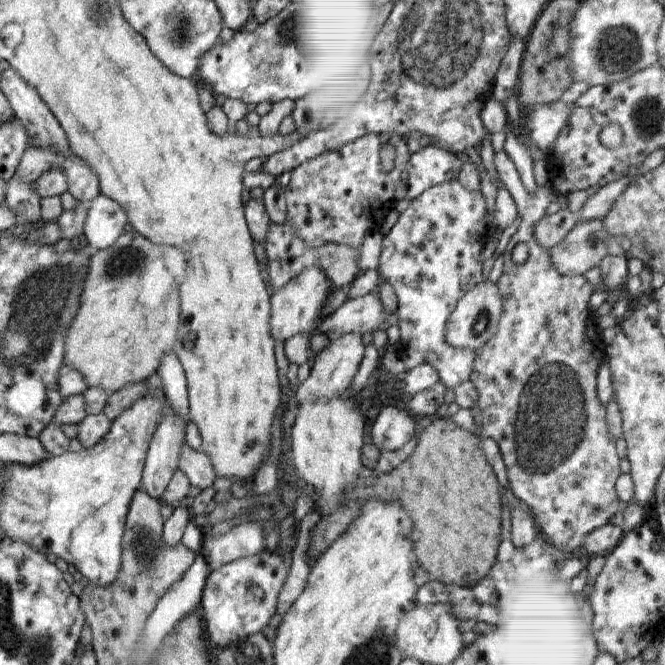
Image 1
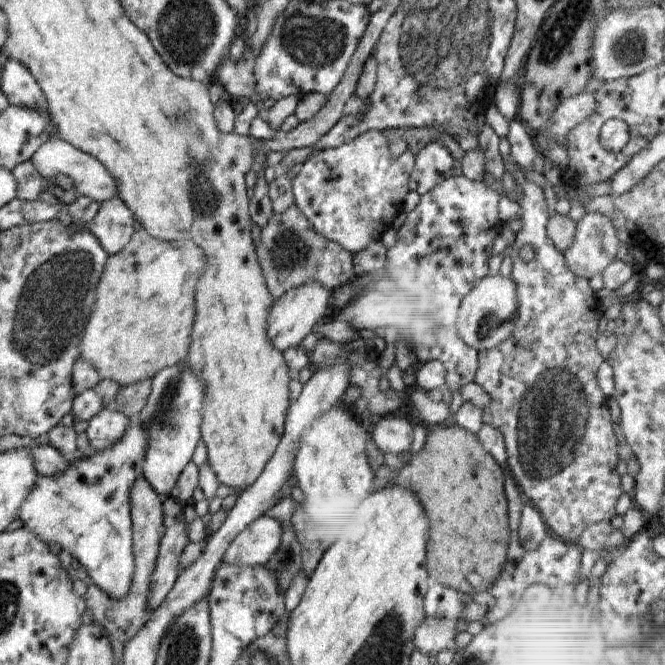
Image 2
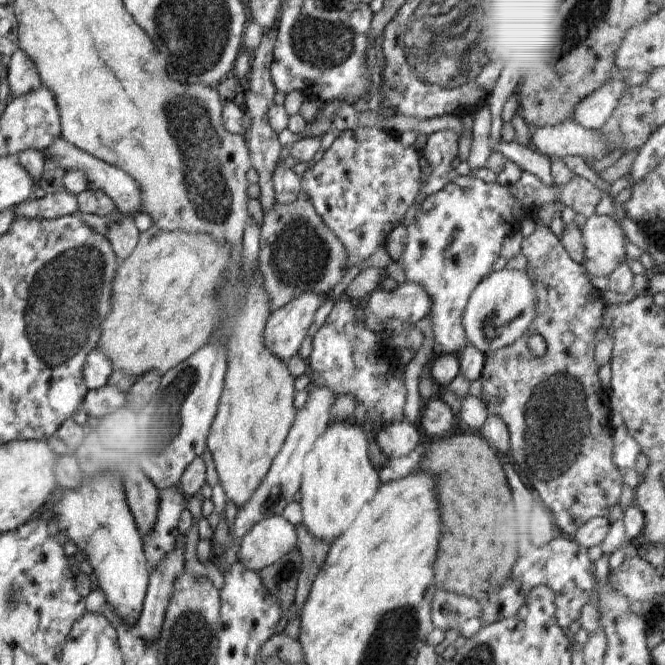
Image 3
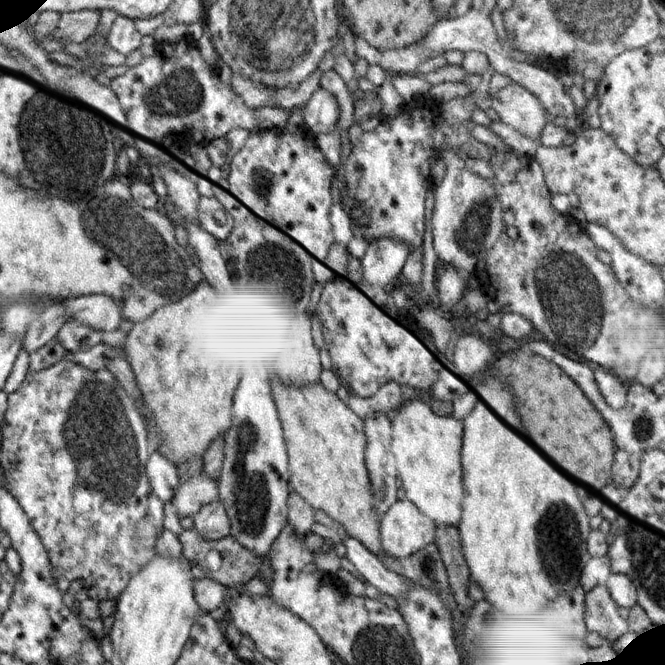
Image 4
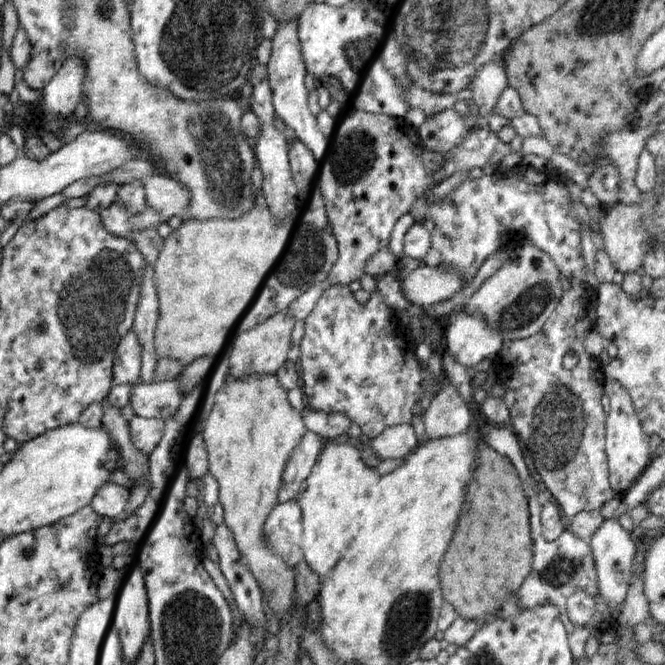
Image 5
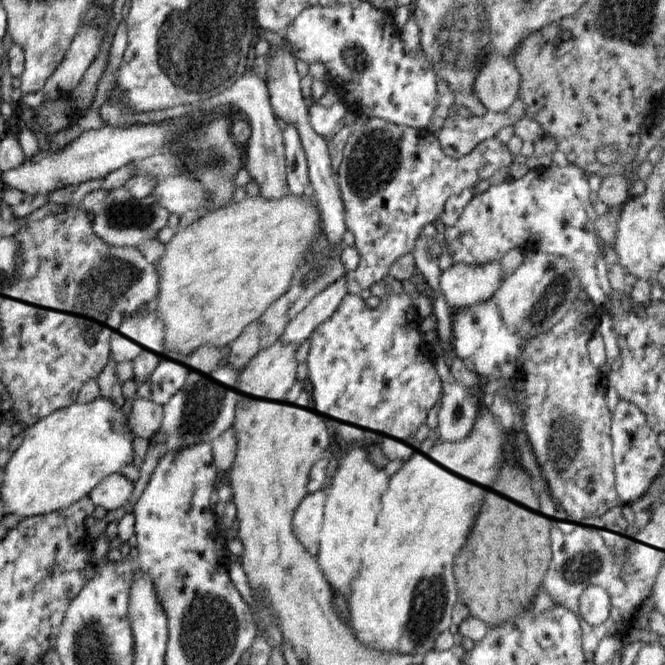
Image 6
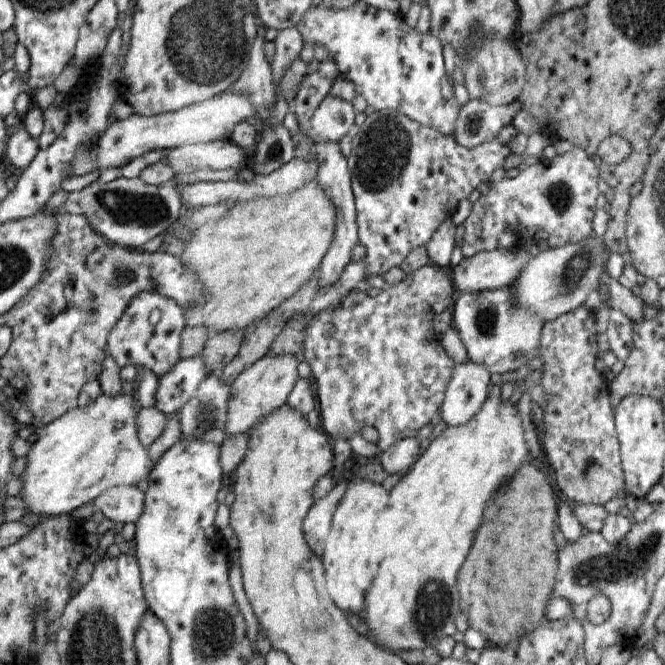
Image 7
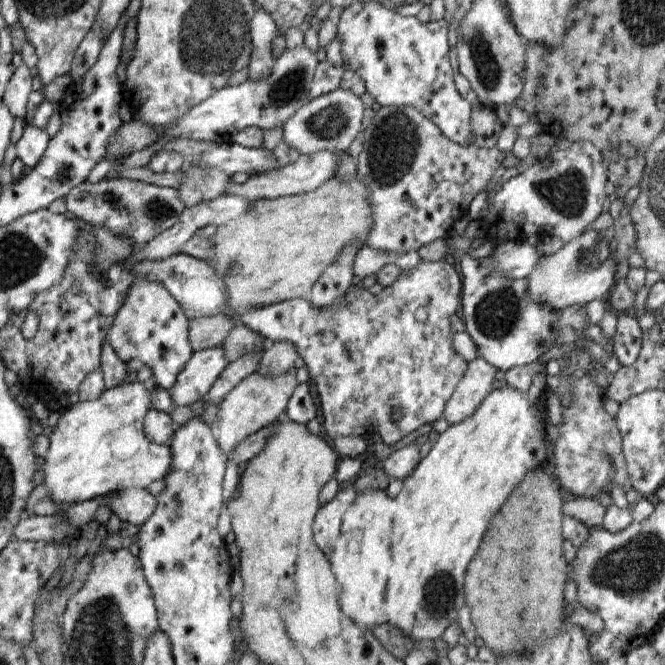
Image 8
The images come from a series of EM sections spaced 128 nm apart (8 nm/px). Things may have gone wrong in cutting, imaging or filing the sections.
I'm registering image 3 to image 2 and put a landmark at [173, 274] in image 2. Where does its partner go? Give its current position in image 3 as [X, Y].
[173, 274]

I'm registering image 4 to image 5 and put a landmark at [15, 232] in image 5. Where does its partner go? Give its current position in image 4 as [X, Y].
[5, 417]

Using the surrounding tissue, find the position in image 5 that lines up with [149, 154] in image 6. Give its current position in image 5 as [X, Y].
[159, 154]

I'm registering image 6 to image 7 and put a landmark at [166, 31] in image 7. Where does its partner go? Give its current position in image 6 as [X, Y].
[165, 35]

